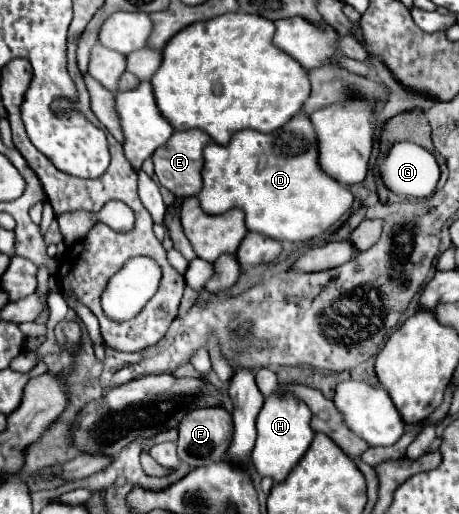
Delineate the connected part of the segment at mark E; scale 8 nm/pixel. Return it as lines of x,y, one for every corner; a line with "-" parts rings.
184,130
184,132
174,132
172,138
166,142
166,146
158,148
152,154
154,160
154,170
162,186
170,186
168,190
176,198
188,198
196,196
202,190
202,168
204,168
204,156
202,150
210,142
210,136
202,130

